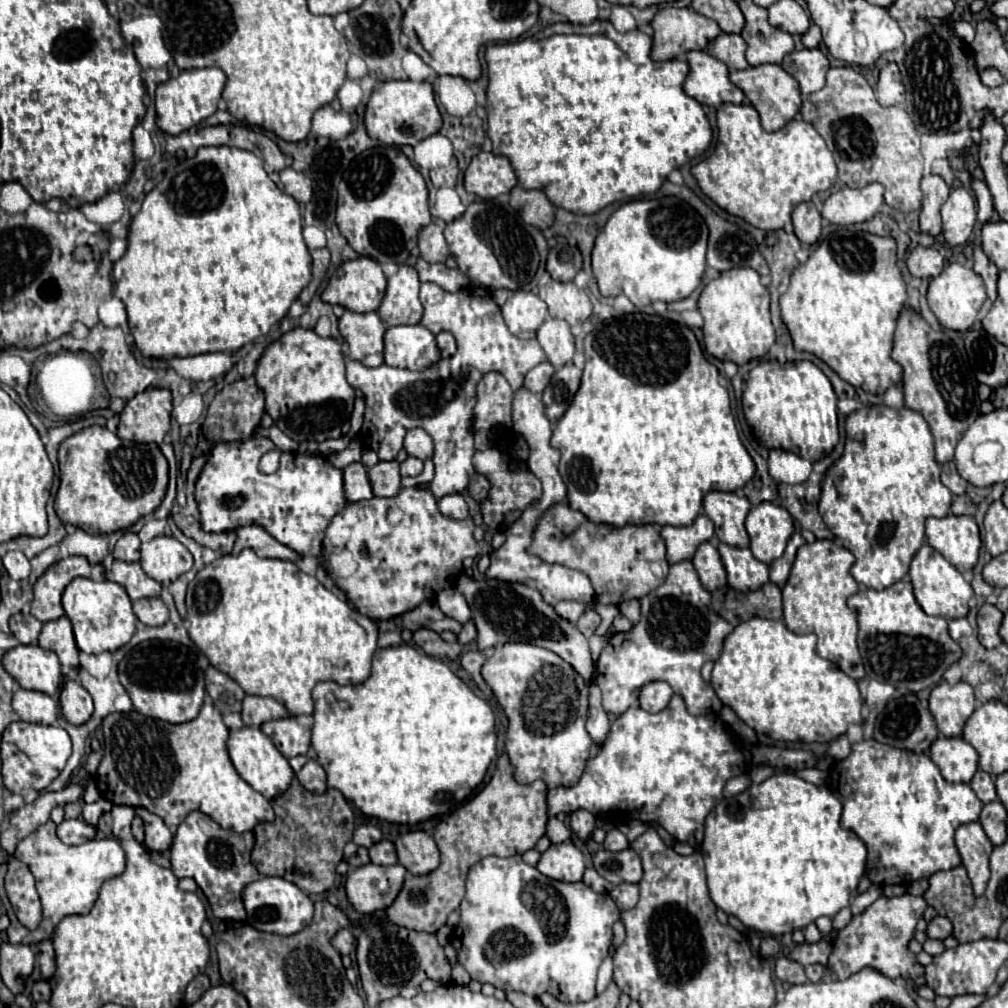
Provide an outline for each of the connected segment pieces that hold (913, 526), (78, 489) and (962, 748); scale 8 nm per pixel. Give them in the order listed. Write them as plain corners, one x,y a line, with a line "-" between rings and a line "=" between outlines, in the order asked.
886,405
864,407
846,419
844,455
826,472
820,499
824,523
840,537
856,557
852,577
870,589
882,591
900,581
910,567
912,557
924,545
924,521
928,517
946,517
952,493
940,481
940,465
934,459
934,439
928,423
916,411
906,407
892,409
=
98,425
86,427
68,437
60,445
58,463
60,489
56,493
56,513
62,519
62,523
80,527
90,535
104,535
132,527
140,517
152,513
160,505
168,487
168,461
156,443
144,445
136,441
124,441
116,433
=
940,735
930,747
930,757
950,783
970,783
978,769
978,753
962,737

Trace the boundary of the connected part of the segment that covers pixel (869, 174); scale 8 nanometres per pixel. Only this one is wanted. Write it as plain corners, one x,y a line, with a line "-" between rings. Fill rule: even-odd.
832,67
826,75
826,87
812,93
808,97
810,101
802,103
800,115
804,121
808,121
826,141
828,149
832,151
836,165
838,165
838,177
842,183
846,183
852,189
862,189
868,183
882,183
886,187
886,205
910,213
918,211
922,205
922,191
920,181
924,173
924,157
920,153
920,133
916,131
910,115
902,105
894,107
880,107
876,101
876,95
862,73
858,73
854,67

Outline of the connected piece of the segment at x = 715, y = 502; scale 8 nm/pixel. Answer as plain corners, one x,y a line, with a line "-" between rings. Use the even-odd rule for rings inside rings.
710,491
704,495
704,513
712,519
718,541
734,547
748,547
750,537
744,529
744,519
750,511
750,501
738,493

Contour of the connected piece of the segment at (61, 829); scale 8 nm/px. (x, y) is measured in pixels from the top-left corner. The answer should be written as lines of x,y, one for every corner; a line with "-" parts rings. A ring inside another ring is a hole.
64,819
58,825
58,837
66,845
82,845
96,837
96,829
80,819
70,819
70,821

